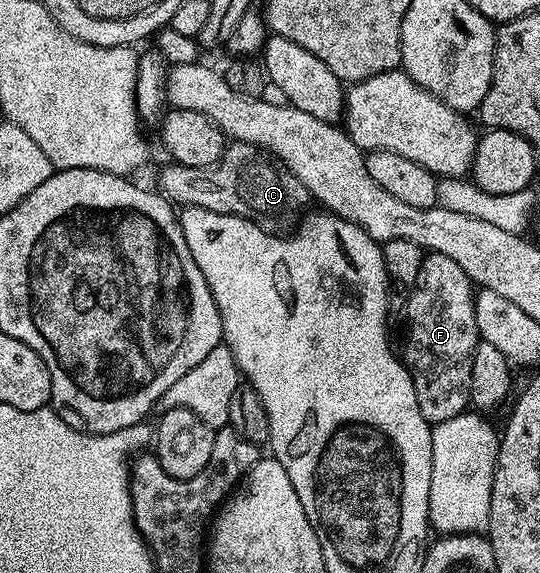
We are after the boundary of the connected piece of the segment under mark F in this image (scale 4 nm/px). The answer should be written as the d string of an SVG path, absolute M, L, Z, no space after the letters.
M434 252L425 256L422 271L418 271L418 279L409 293L412 294L408 297L408 342L404 345L404 353L402 349L402 360L414 383L414 391L418 395L418 411L422 411L422 419L426 419L431 426L446 423L446 419L454 419L454 415L465 412L472 400L472 356L477 343L481 341L478 325L475 323L476 293L466 271L462 271L462 267L454 263L454 259Z

